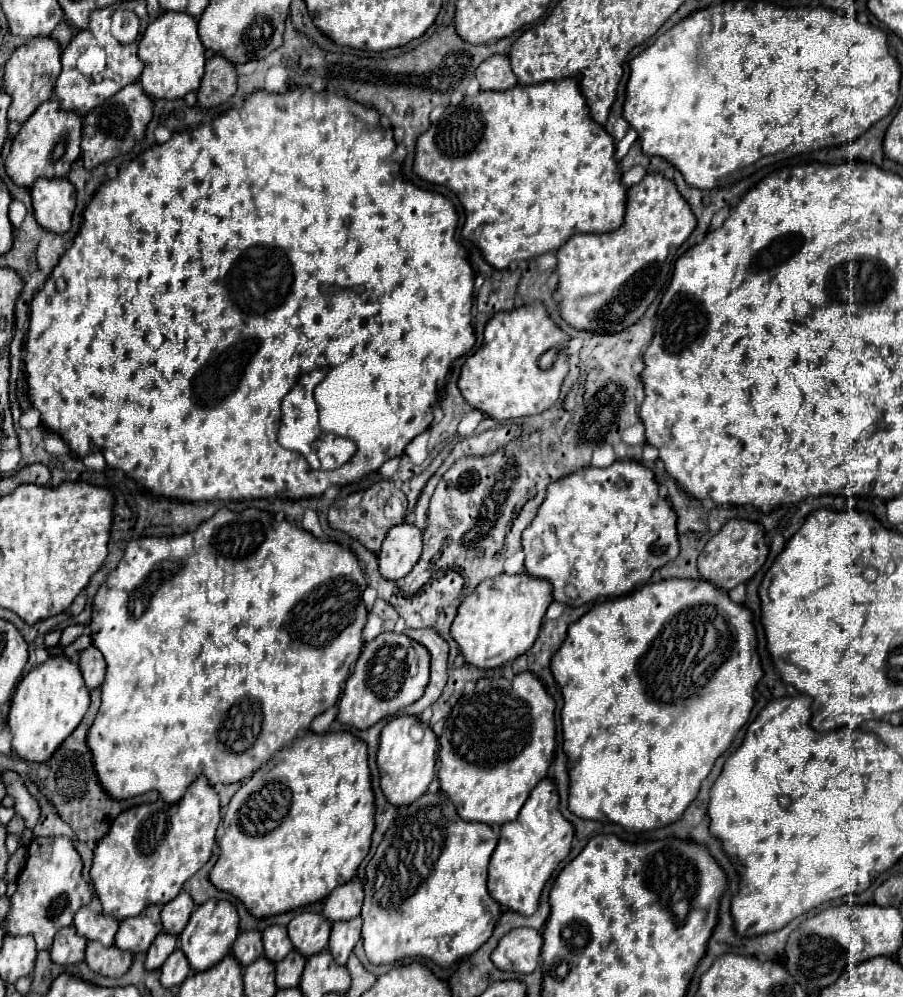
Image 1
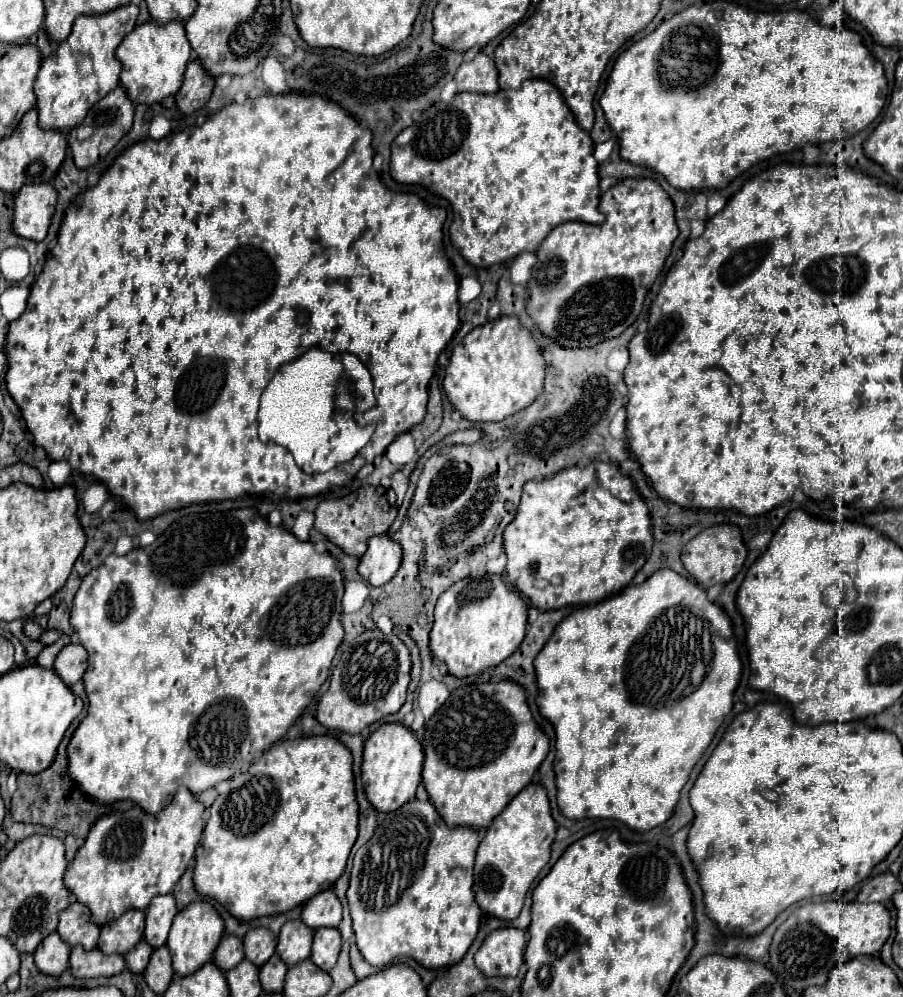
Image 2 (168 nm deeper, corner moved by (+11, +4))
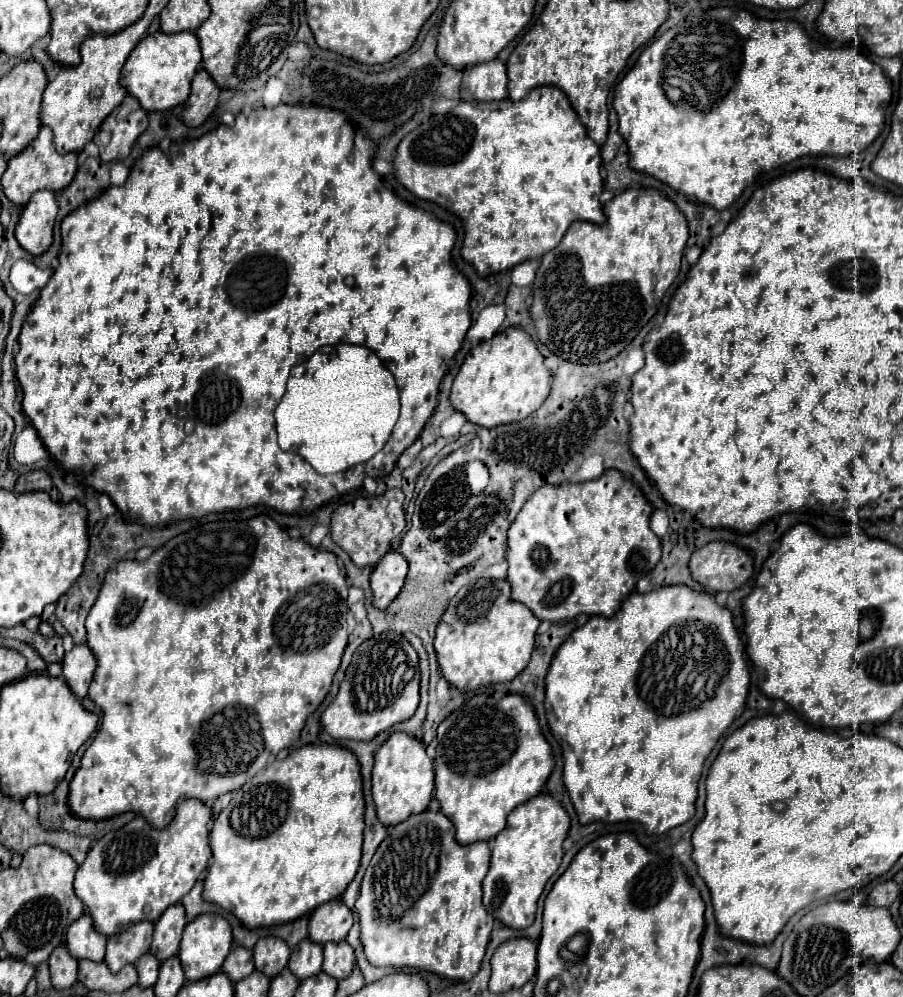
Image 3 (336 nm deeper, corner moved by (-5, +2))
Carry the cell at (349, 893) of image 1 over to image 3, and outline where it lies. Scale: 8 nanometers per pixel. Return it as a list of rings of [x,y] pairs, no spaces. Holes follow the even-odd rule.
[[[340,899],[328,901],[310,915],[308,937],[318,945],[330,941],[344,941],[352,927],[352,921],[352,911]]]

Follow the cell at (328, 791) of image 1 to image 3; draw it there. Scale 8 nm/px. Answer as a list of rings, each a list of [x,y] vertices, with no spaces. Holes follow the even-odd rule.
[[[304,745],[284,759],[276,759],[268,769],[260,771],[244,789],[236,791],[230,805],[222,809],[218,819],[212,825],[210,831],[210,849],[212,849],[212,861],[208,865],[208,875],[204,879],[204,901],[216,903],[222,909],[230,911],[236,915],[244,927],[248,929],[258,929],[258,927],[272,927],[272,925],[282,925],[294,919],[300,919],[304,915],[310,915],[318,905],[338,899],[352,877],[356,875],[356,869],[360,865],[360,853],[362,853],[362,837],[360,833],[364,831],[364,795],[362,795],[362,777],[360,777],[360,765],[358,759],[352,751],[340,747],[340,745]]]

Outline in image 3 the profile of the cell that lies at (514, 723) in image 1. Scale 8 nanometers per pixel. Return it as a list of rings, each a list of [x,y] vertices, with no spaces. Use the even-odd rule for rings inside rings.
[[[476,695],[440,723],[434,767],[434,797],[440,803],[440,811],[454,823],[456,841],[460,841],[460,845],[468,845],[496,837],[504,829],[508,813],[542,791],[554,767],[554,759],[548,741],[540,733],[534,709],[522,695],[504,695],[502,699],[494,699],[492,695]]]

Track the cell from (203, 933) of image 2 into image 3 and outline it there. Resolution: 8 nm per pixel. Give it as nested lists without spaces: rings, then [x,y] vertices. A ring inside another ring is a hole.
[[[216,913],[198,915],[194,921],[186,925],[182,941],[180,941],[180,951],[178,951],[186,979],[200,981],[204,977],[210,977],[212,973],[218,973],[226,955],[230,953],[230,947],[232,947],[232,931],[230,931],[228,921]]]

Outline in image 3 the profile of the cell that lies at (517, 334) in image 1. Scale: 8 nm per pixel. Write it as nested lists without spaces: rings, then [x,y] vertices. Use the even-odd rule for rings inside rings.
[[[506,327],[468,353],[452,383],[450,403],[470,423],[478,427],[496,427],[526,419],[548,395],[550,373],[544,367],[544,357],[536,349],[536,343],[524,329]]]

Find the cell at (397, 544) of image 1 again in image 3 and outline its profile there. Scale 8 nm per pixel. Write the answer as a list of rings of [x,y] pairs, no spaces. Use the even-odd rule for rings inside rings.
[[[390,551],[386,553],[380,563],[374,567],[372,577],[370,577],[370,587],[372,587],[372,605],[380,611],[384,611],[400,593],[404,579],[406,579],[408,563],[400,553]]]

